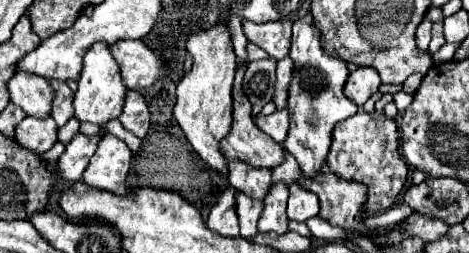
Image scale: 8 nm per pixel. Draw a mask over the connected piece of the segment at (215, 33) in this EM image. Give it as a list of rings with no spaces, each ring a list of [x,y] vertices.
[[[220,18],[218,24],[214,24],[208,30],[198,30],[196,34],[192,34],[186,42],[186,50],[192,54],[194,64],[192,70],[180,80],[178,88],[176,88],[176,106],[174,106],[174,118],[178,120],[180,128],[184,130],[188,142],[192,144],[192,148],[196,150],[196,154],[214,170],[226,174],[228,166],[226,166],[226,158],[220,154],[218,146],[220,140],[228,134],[230,124],[232,124],[232,82],[234,82],[234,74],[236,74],[236,54],[232,48],[232,34],[228,30],[228,18]]]

